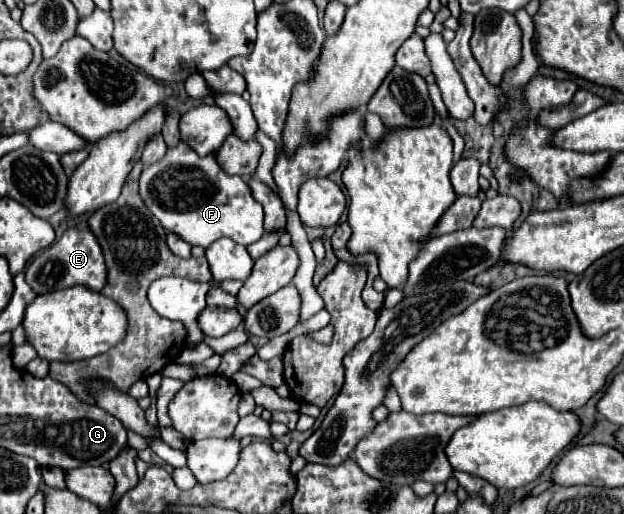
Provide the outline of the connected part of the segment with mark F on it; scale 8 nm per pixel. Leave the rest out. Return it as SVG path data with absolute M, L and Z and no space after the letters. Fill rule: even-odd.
M180 141L176 147L168 147L166 155L158 163L152 163L150 167L146 167L140 173L138 183L140 183L142 201L146 203L150 213L162 223L162 227L166 231L178 235L180 239L184 239L190 245L200 245L206 249L216 239L230 237L232 241L246 247L264 235L262 205L252 199L252 193L250 193L250 187L246 185L246 181L242 177L236 177L236 175L234 177L226 175L220 169L220 165L216 163L216 155L198 157L194 153L194 149L184 141Z

